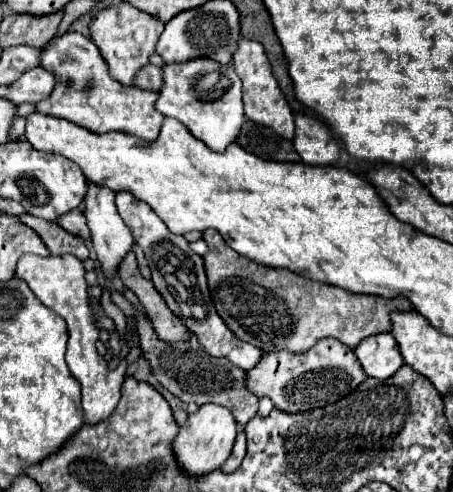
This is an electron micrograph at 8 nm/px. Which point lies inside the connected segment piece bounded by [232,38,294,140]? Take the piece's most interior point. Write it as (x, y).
(264, 103)

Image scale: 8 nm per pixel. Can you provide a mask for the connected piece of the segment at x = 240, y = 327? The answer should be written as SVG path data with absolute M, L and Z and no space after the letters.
M206 230L204 240L210 246L210 252L204 256L208 286L220 318L240 340L260 346L264 352L288 350L298 354L310 350L322 338L336 338L356 348L368 336L390 332L392 312L414 310L406 298L384 300L348 294L338 286L312 282L288 270L268 270L236 254L216 230Z

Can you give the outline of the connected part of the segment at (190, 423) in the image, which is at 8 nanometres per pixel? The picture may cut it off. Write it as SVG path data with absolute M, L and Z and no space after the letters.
M204 404L198 408L198 412L190 414L186 424L180 428L180 434L176 436L176 442L174 442L176 458L190 474L208 474L224 464L224 460L232 450L236 432L238 430L236 430L232 412L228 412L224 406L218 406L218 404Z

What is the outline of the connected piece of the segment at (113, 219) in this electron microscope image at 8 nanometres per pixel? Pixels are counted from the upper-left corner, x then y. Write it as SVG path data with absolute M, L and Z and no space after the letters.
M88 182L88 192L84 196L84 216L88 220L88 228L92 232L92 244L94 244L94 250L98 254L98 260L102 264L102 270L108 274L108 278L116 272L120 260L124 258L124 254L128 254L132 250L132 234L128 230L128 226L122 222L118 210L116 210L116 202L114 202L114 192L110 188L104 188L104 186L98 186L98 184L92 184Z

